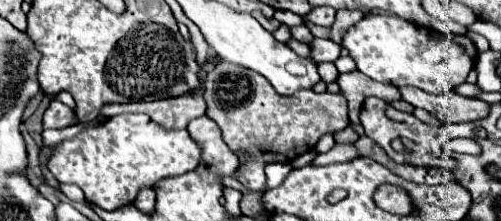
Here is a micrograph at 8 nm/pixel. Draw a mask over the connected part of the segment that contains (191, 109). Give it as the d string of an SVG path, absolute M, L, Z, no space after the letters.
M184 95L178 99L162 99L150 103L118 103L118 105L104 105L100 115L114 117L120 113L146 113L152 121L160 123L164 129L186 129L188 121L202 117L206 111L206 103L202 95Z

